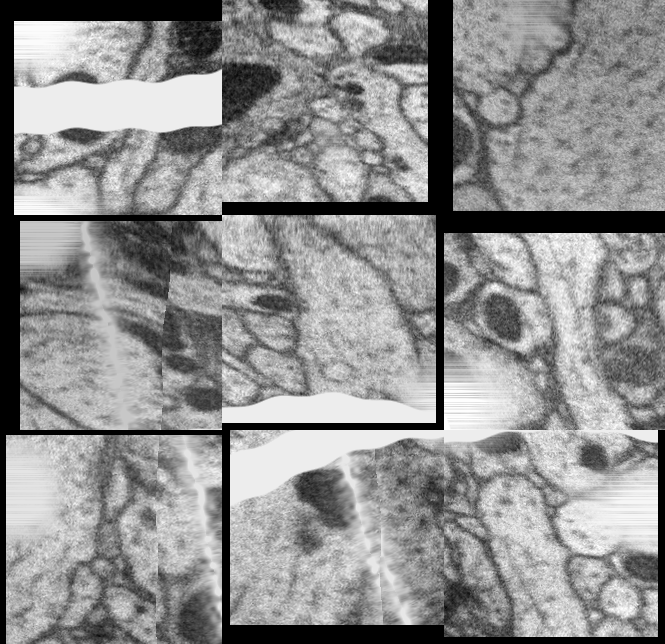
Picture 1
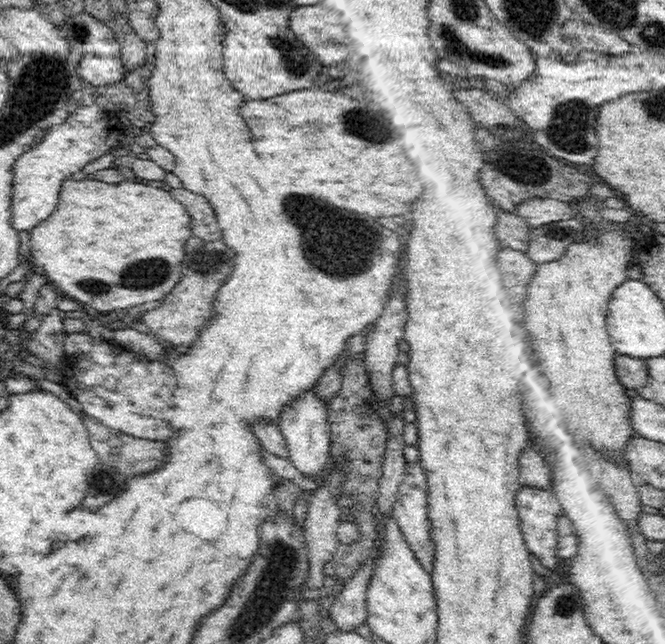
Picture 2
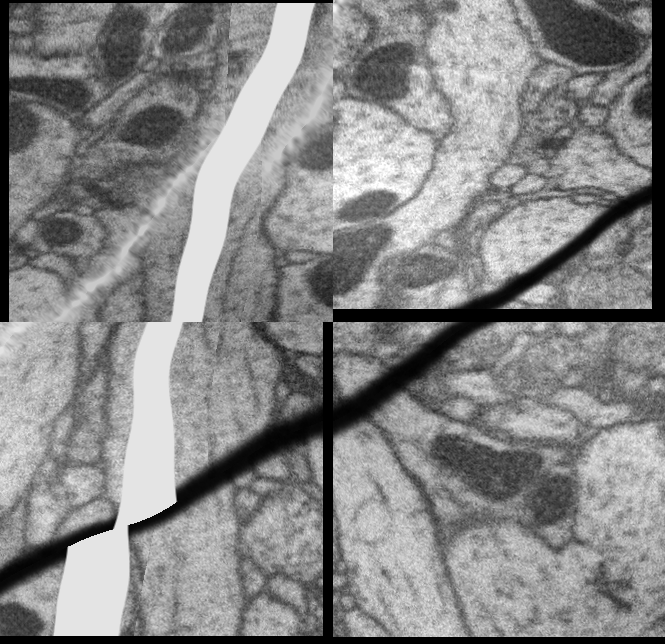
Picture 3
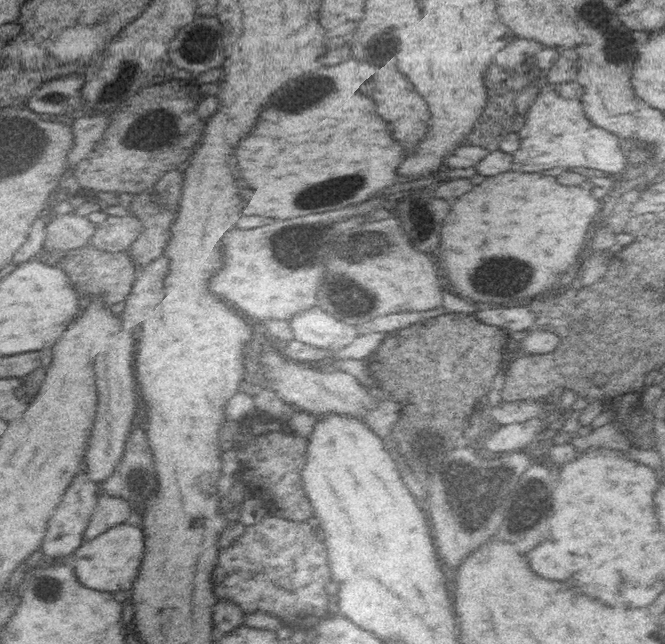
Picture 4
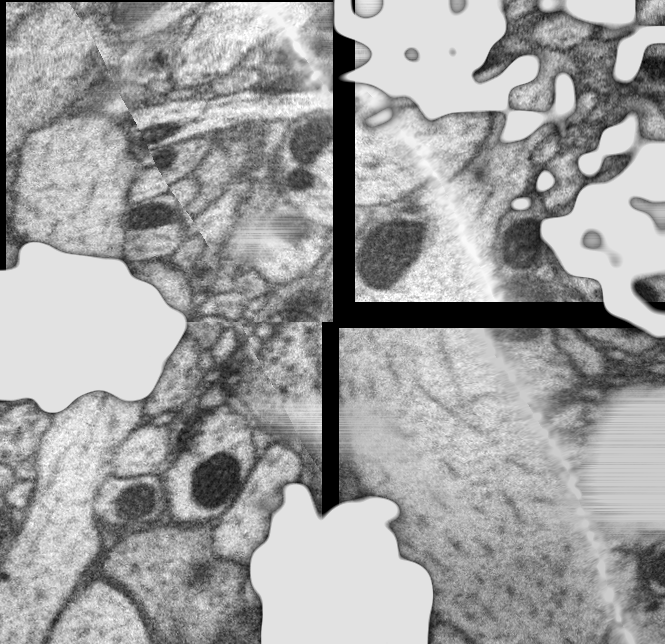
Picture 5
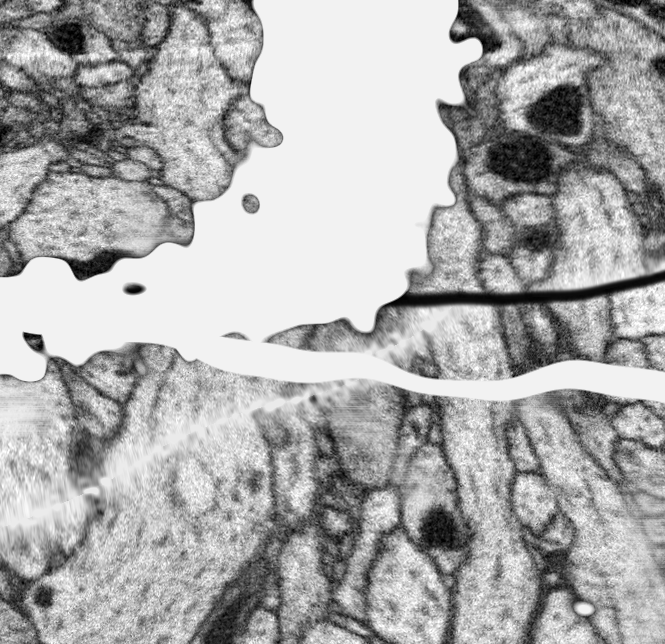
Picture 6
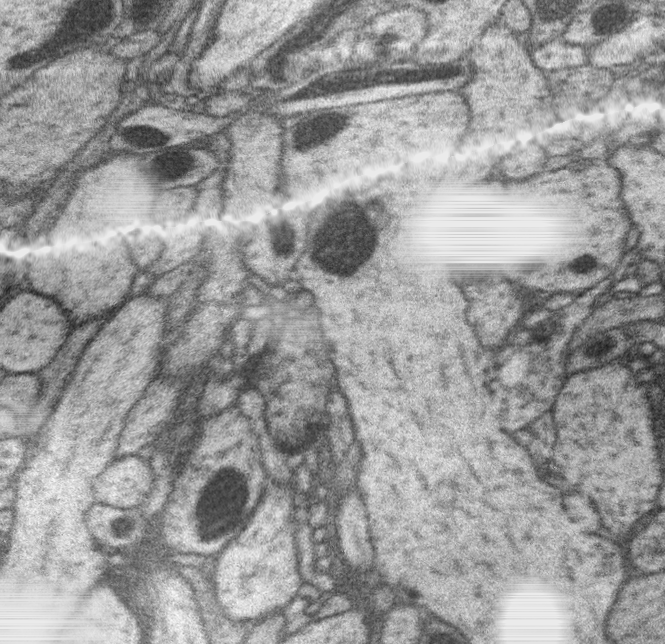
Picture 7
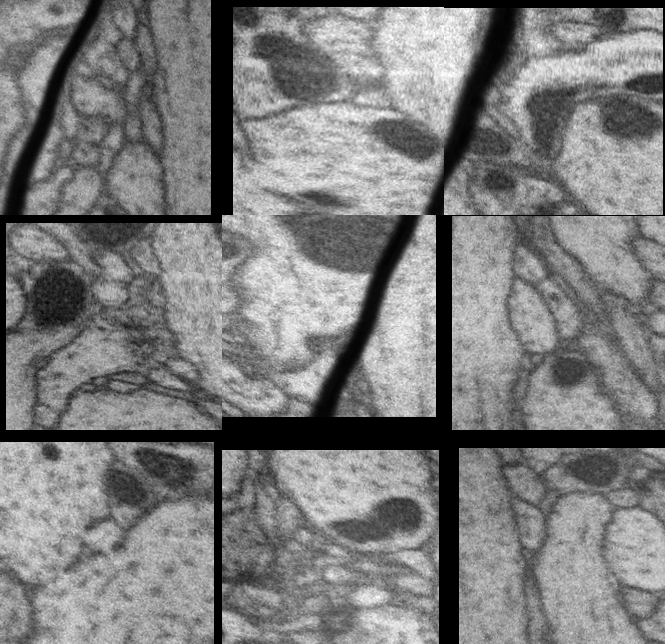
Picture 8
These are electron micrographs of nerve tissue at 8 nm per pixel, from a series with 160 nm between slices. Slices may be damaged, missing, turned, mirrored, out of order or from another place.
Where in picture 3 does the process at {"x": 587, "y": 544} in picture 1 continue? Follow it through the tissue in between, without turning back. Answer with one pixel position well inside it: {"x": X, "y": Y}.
{"x": 20, "y": 302}

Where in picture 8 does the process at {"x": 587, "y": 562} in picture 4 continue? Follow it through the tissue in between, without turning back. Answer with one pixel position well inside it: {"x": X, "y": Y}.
{"x": 45, "y": 478}

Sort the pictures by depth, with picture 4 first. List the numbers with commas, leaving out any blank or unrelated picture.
4, 3, 8, 2, 6, 7, 5, 1

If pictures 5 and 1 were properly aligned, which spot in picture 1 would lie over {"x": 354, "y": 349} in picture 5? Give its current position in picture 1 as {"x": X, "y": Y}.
{"x": 337, "y": 579}

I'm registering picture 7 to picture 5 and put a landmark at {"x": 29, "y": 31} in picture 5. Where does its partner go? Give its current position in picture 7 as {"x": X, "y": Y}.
{"x": 65, "y": 49}

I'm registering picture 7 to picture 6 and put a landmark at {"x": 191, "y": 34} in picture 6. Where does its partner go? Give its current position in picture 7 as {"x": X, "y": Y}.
{"x": 495, "y": 23}

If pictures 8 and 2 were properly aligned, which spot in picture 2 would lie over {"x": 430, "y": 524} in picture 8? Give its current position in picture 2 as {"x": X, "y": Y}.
{"x": 184, "y": 278}

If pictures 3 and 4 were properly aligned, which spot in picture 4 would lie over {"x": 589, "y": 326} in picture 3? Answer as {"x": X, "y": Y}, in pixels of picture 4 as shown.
{"x": 568, "y": 337}

